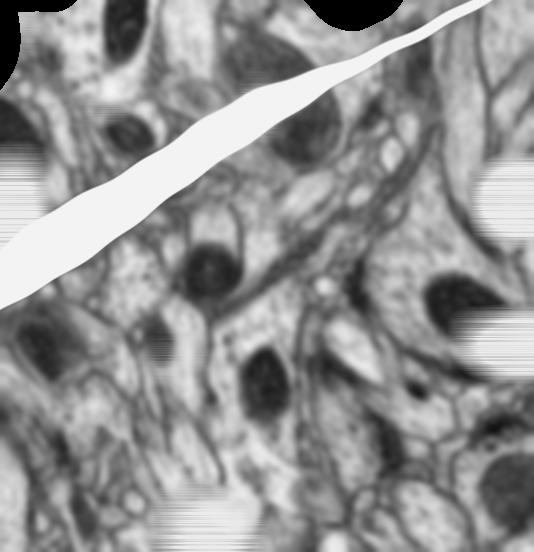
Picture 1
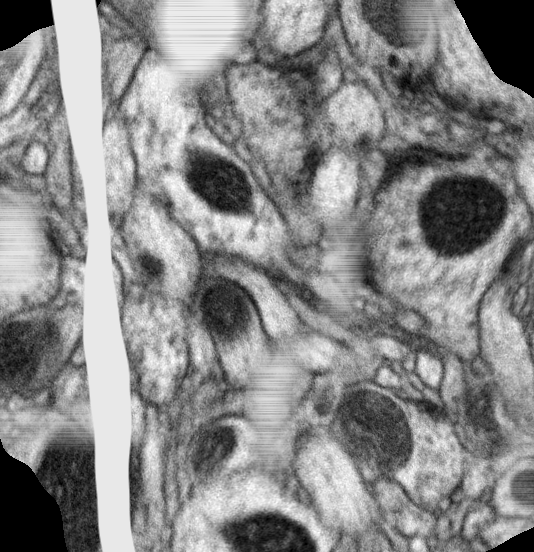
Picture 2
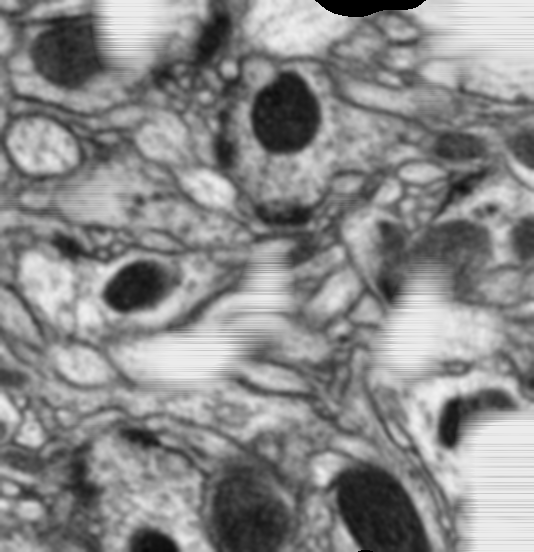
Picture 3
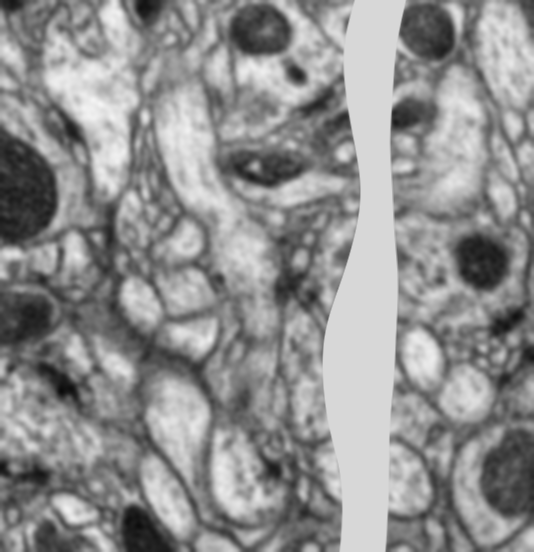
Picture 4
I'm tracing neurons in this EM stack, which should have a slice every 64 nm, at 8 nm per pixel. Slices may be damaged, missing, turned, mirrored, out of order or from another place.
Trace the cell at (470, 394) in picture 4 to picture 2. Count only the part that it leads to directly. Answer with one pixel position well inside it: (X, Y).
(354, 113)

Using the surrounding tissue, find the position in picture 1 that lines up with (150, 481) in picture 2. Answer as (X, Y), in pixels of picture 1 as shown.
(61, 137)

